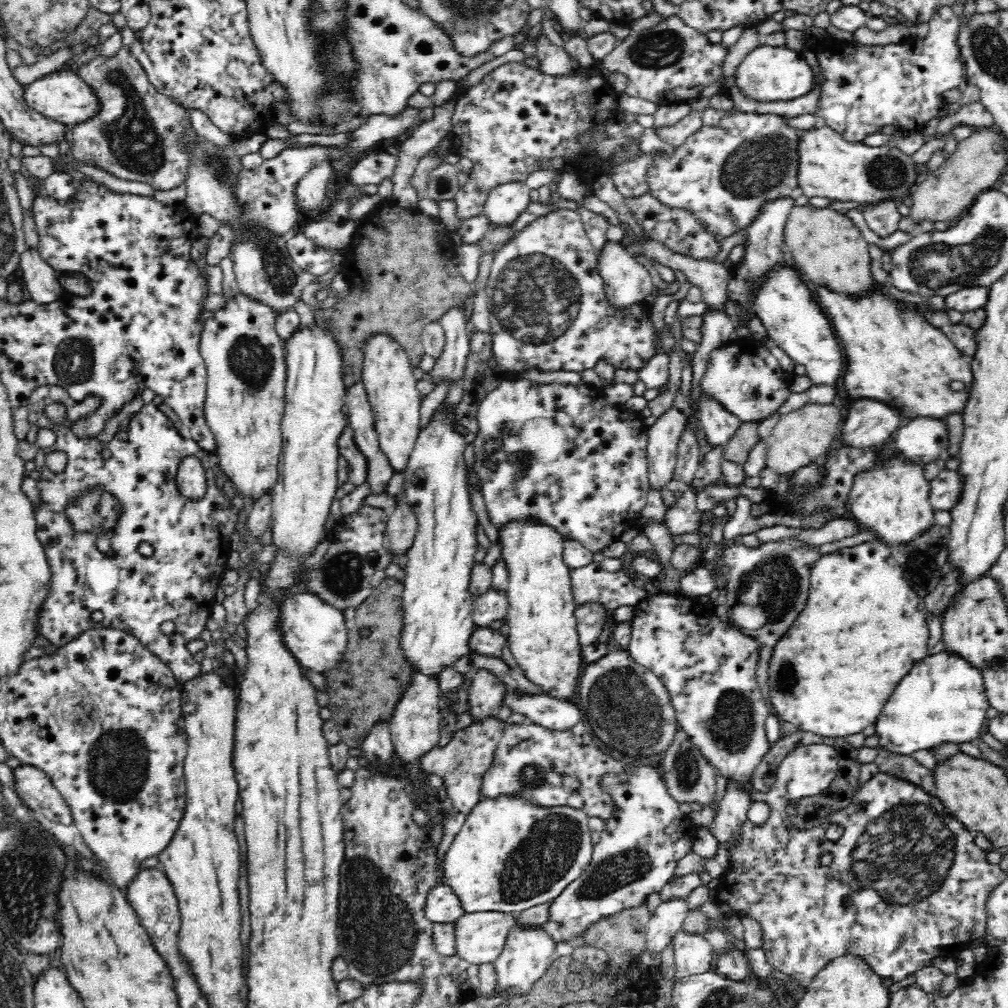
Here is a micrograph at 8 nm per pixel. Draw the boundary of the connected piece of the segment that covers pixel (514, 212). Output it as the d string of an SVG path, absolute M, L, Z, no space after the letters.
M509 182L497 186L490 193L484 215L496 227L512 228L514 222L532 203L530 190L525 182Z

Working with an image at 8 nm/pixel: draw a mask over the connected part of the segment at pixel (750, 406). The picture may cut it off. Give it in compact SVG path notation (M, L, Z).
M729 343L711 352L701 390L713 396L726 410L738 415L742 422L759 423L786 402L792 393L790 380L791 375L782 369L766 347L751 351Z

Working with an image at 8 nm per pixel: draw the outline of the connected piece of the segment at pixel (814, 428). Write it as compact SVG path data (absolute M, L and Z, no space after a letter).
M810 402L788 414L783 414L774 426L772 434L764 438L767 447L766 466L775 473L786 475L812 461L819 460L837 443L837 438L844 426L844 416L832 404Z

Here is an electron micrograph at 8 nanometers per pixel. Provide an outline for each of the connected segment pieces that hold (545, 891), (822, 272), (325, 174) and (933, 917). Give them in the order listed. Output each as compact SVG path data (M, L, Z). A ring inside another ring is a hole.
M520 791L518 794L498 794L496 798L483 797L472 811L467 815L462 829L456 834L452 844L445 852L443 860L443 877L442 884L450 886L459 896L463 909L468 912L492 912L498 911L503 913L518 914L521 910L538 906L539 904L550 903L556 898L572 880L576 880L584 872L585 866L590 862L592 856L592 842L589 833L589 817L580 809L571 806L538 806L536 802L530 802Z
M796 206L787 218L783 234L792 267L814 284L832 286L830 290L841 291L842 294L860 294L862 290L877 286L870 272L869 244L846 215L828 207Z
M331 163L318 164L296 182L295 194L302 213L320 209L326 198L326 186L329 185L331 172L333 172Z
M820 740L813 744L796 748L785 757L777 768L776 780L772 784L768 792L760 792L753 790L751 799L753 802L766 802L770 807L770 818L761 826L752 824L750 820L746 820L741 829L730 840L728 851L728 866L726 871L719 878L719 885L714 892L714 900L716 903L728 904L732 908L732 912L738 918L750 917L762 929L762 946L761 949L766 954L767 962L774 968L780 970L787 976L791 977L798 986L792 990L788 990L794 999L802 998L807 986L812 982L813 978L829 965L830 962L836 961L838 958L854 957L860 958L871 972L883 979L891 978L893 982L902 982L907 980L906 976L914 974L920 970L922 966L929 965L938 957L954 957L961 950L970 948L978 939L982 939L986 932L987 912L985 909L986 900L990 890L998 886L1006 878L1006 873L998 864L990 864L986 858L986 850L976 843L976 834L969 830L962 822L952 816L947 810L945 804L934 794L930 794L926 790L922 790L921 786L916 786L912 782L898 778L896 774L890 774L889 771L879 771L862 782L853 796L850 806L834 813L832 817L826 818L818 828L809 830L799 830L796 826L792 826L788 814L786 814L786 806L792 799L810 796L810 794L820 794L824 792L830 785L834 783L836 772L839 770L838 752L835 746L826 745ZM830 824L837 824L844 830L839 840L829 840L826 838L826 828ZM828 852L832 854L832 862L828 866L820 864L820 856Z

